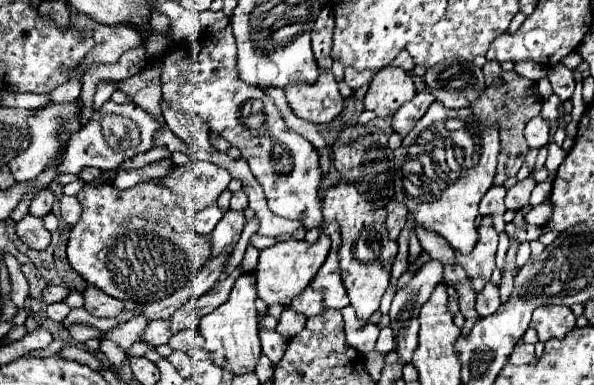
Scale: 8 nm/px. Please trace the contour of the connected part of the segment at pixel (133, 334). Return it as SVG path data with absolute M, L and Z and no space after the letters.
M135 314L129 322L121 322L121 326L115 326L113 330L103 332L99 340L109 340L109 342L115 342L119 348L129 350L135 342L141 340L147 326L149 326L149 320L145 318L145 314Z

